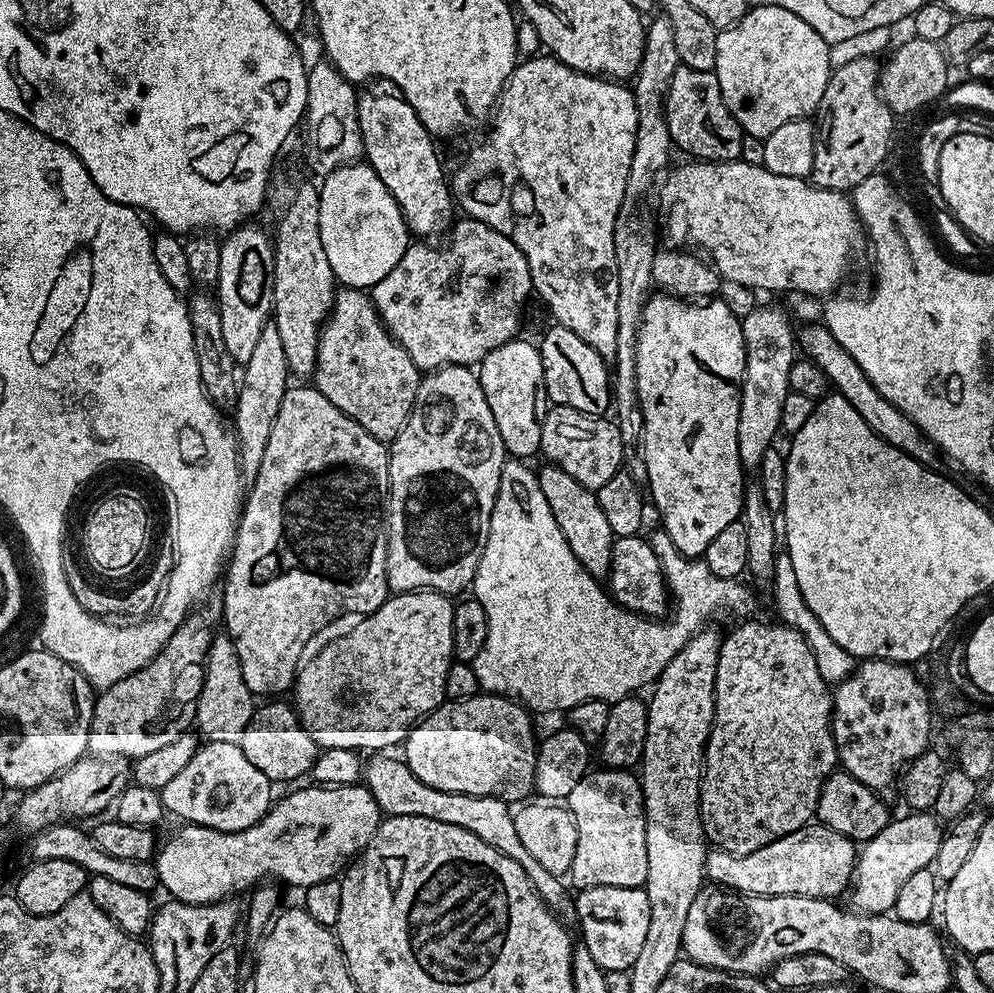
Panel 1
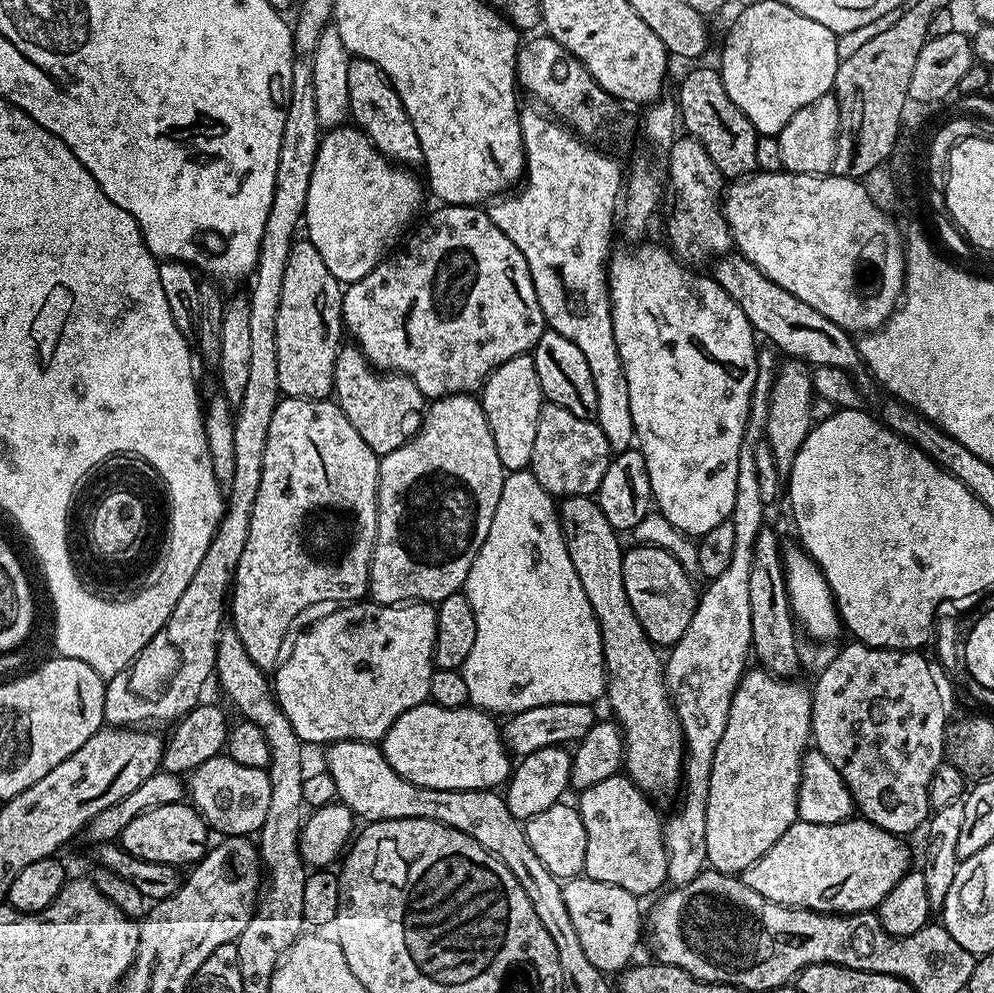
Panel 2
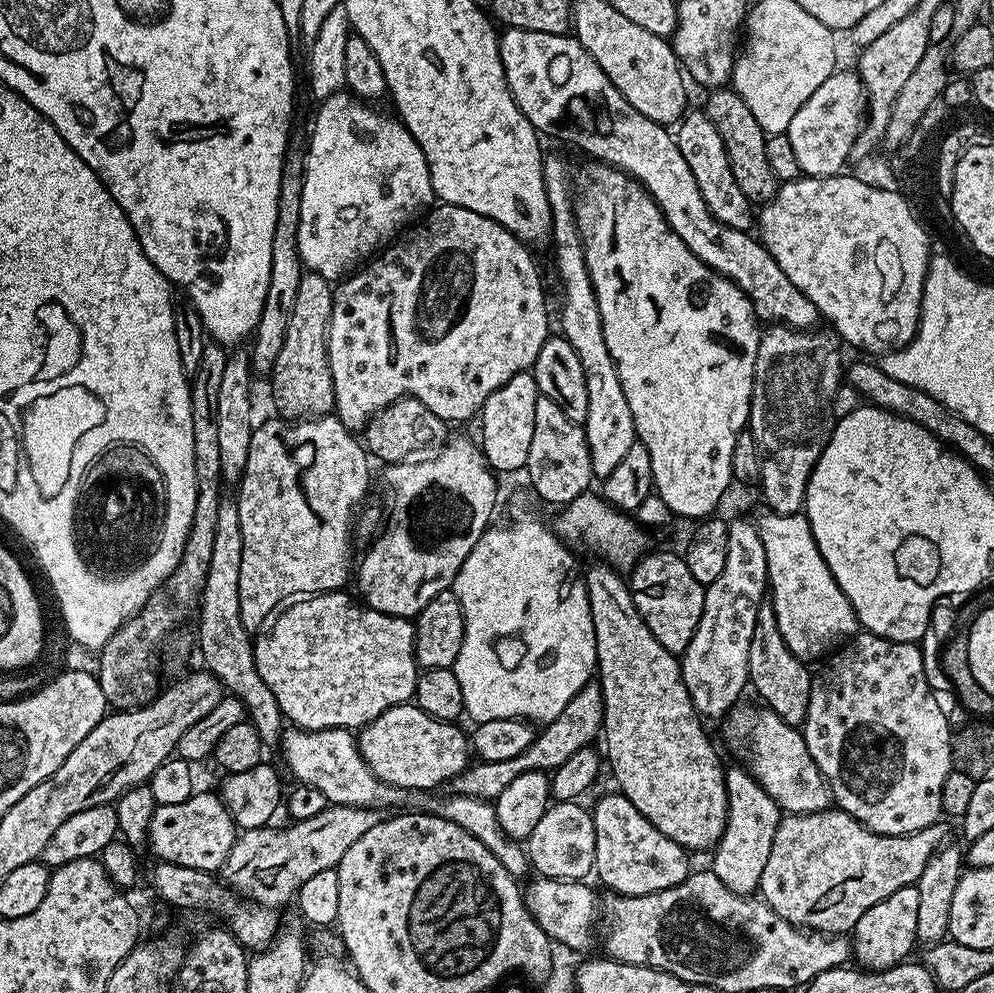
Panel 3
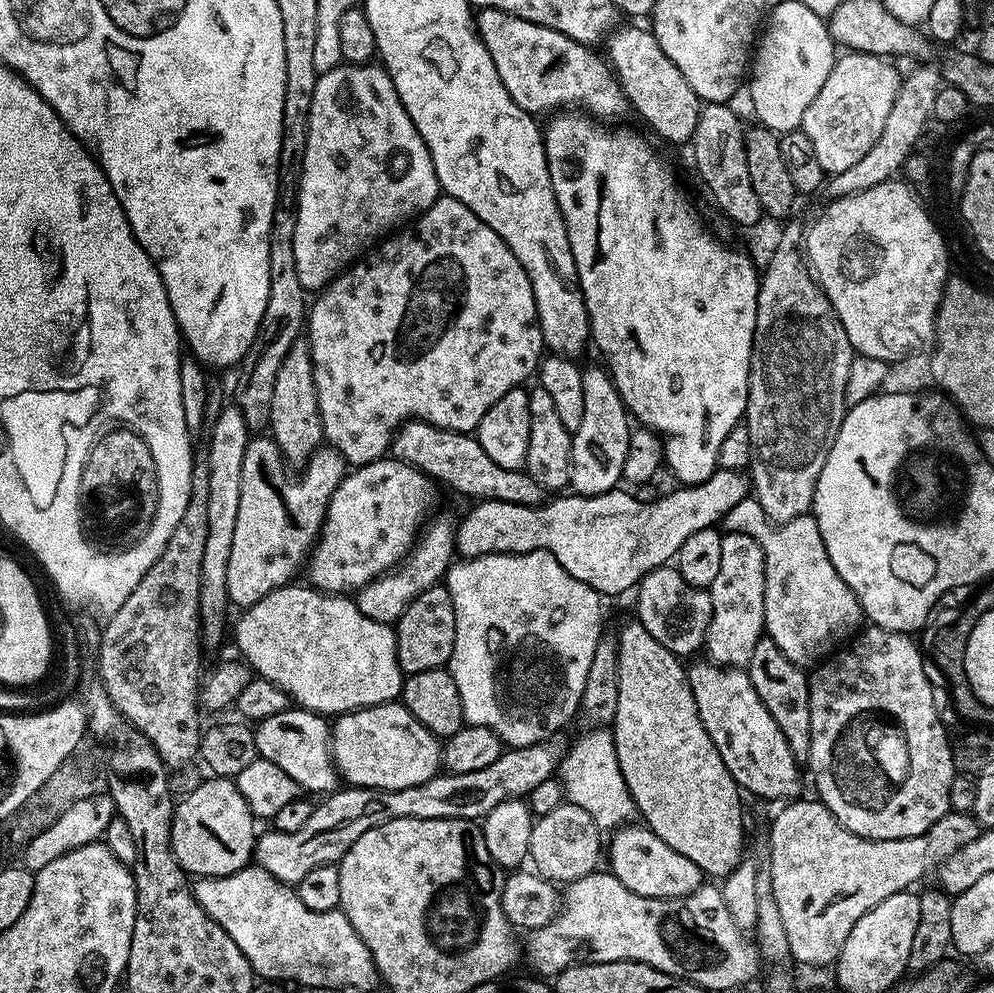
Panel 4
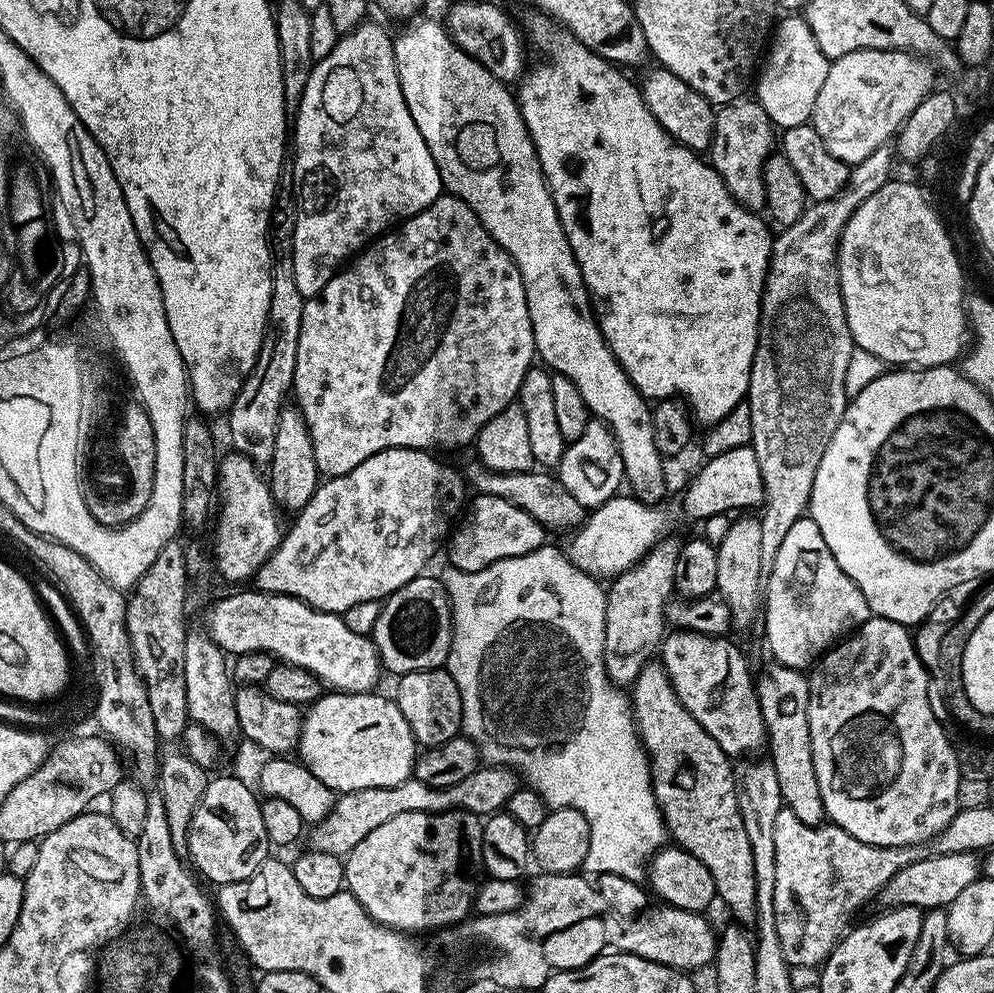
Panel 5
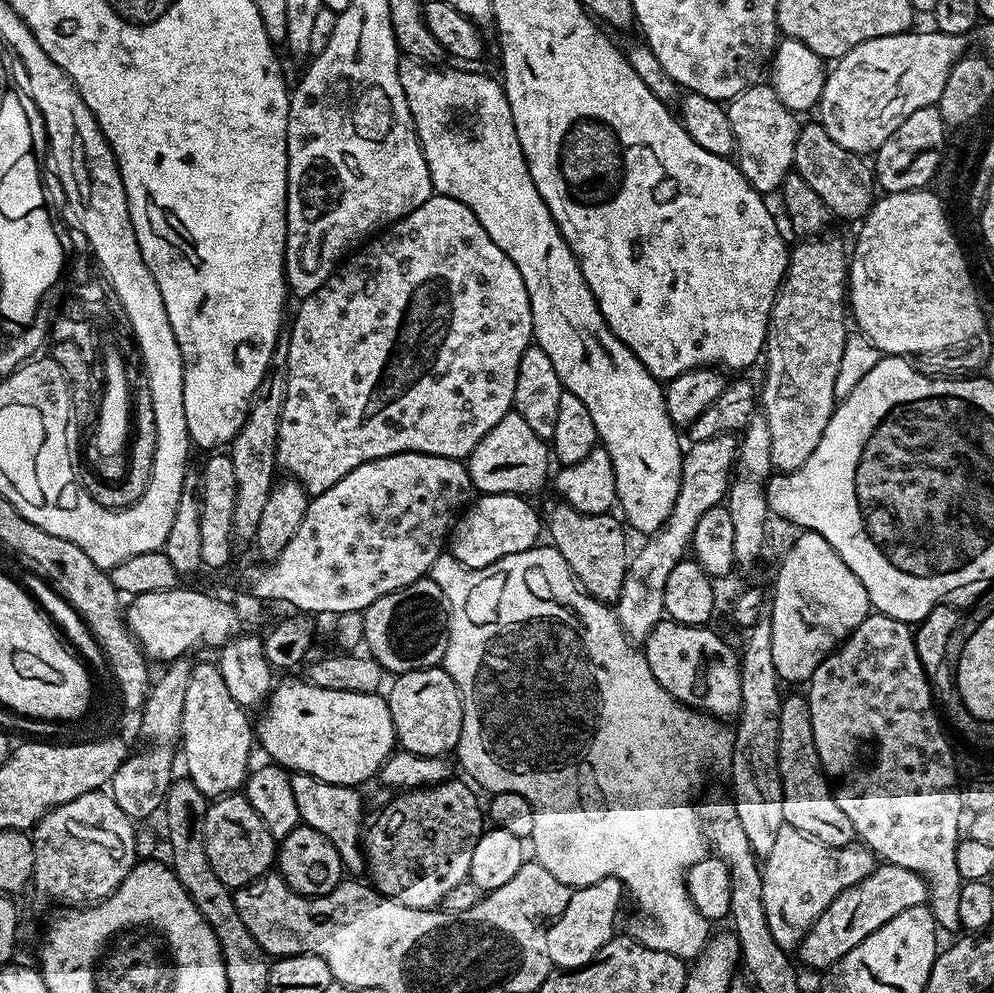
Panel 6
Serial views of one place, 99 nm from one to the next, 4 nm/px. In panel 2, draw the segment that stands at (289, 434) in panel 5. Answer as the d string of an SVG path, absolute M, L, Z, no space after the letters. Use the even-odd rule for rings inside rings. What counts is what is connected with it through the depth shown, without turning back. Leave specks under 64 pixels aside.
M306 238L293 243L290 254L286 258L286 274L282 274L282 298L278 298L278 386L281 397L289 400L326 400L333 395L332 383L336 359L345 339L344 326L344 288L340 281L326 270L326 262L322 262L322 254L314 250L314 246Z

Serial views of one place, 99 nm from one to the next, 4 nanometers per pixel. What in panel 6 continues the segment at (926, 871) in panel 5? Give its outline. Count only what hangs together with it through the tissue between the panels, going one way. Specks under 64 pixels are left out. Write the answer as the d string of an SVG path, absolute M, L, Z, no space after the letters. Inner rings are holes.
M881 863L872 875L848 888L816 919L816 924L808 931L801 948L808 948L808 956L816 956L816 952L824 952L824 960L832 956L832 948L836 952L848 953L858 942L862 942L878 926L886 926L890 918L898 918L902 910L910 910L910 906L928 904L928 882L914 870L906 870L902 866Z

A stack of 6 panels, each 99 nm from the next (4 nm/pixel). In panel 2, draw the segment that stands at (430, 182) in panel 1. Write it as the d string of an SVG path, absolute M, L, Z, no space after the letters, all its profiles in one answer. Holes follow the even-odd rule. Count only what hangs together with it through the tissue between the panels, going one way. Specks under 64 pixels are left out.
M357 56L348 61L346 83L350 85L348 110L355 127L365 132L372 145L389 160L404 166L423 165L424 155L422 146L418 142L418 134L414 130L414 122L410 122L402 106L402 98L392 87L384 71L374 66L374 62Z

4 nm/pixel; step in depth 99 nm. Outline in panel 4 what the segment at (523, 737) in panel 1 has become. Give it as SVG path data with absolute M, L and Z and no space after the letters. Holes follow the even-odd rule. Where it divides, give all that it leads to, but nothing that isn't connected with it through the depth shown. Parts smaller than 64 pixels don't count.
M389 702L386 704L376 704L372 708L359 708L356 712L345 712L335 717L334 723L330 728L330 743L332 746L332 761L336 764L336 771L341 777L344 776L349 785L357 788L385 788L386 790L402 790L406 786L418 786L422 782L426 782L430 777L437 775L442 768L442 744L441 741L430 730L426 730L426 726L422 726L422 722L418 722L414 718L414 714L410 714L410 710L405 708L403 703Z

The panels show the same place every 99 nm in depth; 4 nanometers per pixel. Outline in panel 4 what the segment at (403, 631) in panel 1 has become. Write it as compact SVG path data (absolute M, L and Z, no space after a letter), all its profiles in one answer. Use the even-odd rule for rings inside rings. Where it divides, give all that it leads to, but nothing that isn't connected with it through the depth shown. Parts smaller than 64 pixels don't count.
M296 583L275 588L266 598L239 613L236 644L249 669L259 679L274 682L274 686L282 689L299 707L328 718L395 701L401 695L406 676L400 670L393 625L366 618L366 614L358 610L355 599L347 595L329 594Z

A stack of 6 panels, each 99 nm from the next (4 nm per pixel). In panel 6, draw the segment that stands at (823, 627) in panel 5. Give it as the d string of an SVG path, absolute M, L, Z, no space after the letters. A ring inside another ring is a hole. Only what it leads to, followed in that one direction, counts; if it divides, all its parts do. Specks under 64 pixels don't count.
M803 531L787 552L772 598L772 658L781 681L807 683L817 666L871 613L866 588L817 532Z

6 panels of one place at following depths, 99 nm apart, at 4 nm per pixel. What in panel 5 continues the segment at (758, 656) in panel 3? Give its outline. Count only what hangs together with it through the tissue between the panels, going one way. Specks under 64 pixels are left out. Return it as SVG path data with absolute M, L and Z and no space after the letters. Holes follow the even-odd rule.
M769 662L755 677L756 697L762 710L764 730L766 733L766 752L770 762L778 774L778 786L782 790L784 799L783 807L792 811L796 818L802 818L802 822L819 825L825 819L822 794L818 790L818 774L814 774L814 754L810 742L810 718L808 717L808 703L810 702L810 690L808 689L808 676L803 671L782 665L777 662Z

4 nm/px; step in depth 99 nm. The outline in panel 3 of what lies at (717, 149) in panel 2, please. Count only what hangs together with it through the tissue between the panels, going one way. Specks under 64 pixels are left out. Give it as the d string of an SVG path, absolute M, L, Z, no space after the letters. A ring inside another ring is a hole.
M725 86L707 93L706 111L710 122L722 134L722 142L726 146L726 154L730 158L730 170L734 174L734 182L742 189L742 194L753 202L767 202L772 199L778 187L774 170L770 170L770 162L766 159L766 142L768 136L758 126L758 118L750 114L750 106L742 102L740 95L731 87Z

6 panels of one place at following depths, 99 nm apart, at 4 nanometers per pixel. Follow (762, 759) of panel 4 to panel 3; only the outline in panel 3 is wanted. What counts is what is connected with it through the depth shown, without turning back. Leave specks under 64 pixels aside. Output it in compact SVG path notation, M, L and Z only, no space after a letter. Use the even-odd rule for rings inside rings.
M737 703L722 721L724 740L734 751L744 755L743 767L760 783L762 790L774 798L781 813L801 816L825 811L833 803L832 793L814 758L810 758L810 750L806 750L803 731L784 724L782 718L766 706L755 708L744 703Z

